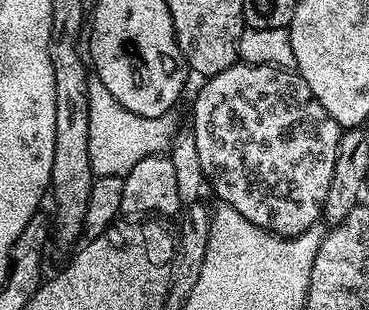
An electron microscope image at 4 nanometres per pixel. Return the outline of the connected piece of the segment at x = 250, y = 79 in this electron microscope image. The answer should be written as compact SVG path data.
M236 63L230 65L225 71L206 78L202 84L199 94L195 97L195 106L191 109L189 125L196 135L201 171L209 189L211 185L212 191L219 196L218 200L224 205L233 207L233 211L241 211L241 215L245 215L245 219L249 219L249 223L270 233L276 233L278 237L296 237L305 232L310 225L316 224L322 218L325 195L329 192L329 182L333 179L333 163L337 163L341 127L335 122L333 115L329 115L329 111L325 111L325 107L321 107L321 103L317 103L313 91L309 91L309 83L305 83L305 79L298 71L279 69L275 65Z

